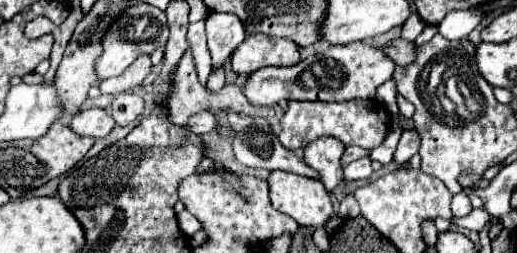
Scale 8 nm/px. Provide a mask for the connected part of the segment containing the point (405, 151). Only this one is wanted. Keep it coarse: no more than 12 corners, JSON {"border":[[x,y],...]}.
{"border":[[403,131],[393,153],[397,165],[419,151],[417,133]]}

